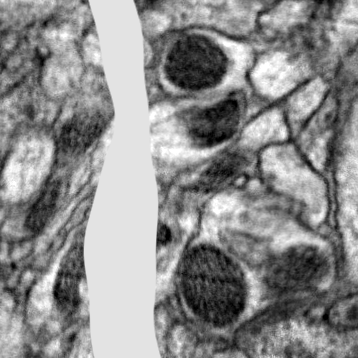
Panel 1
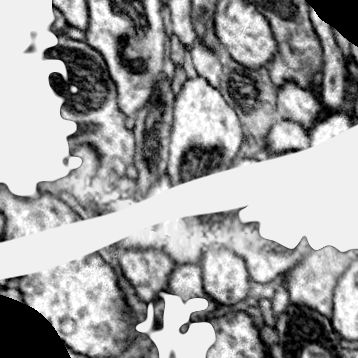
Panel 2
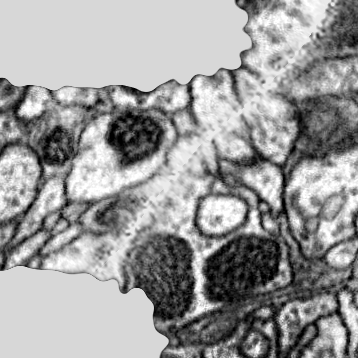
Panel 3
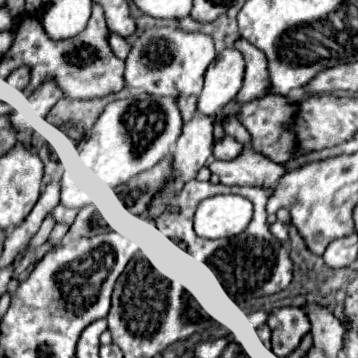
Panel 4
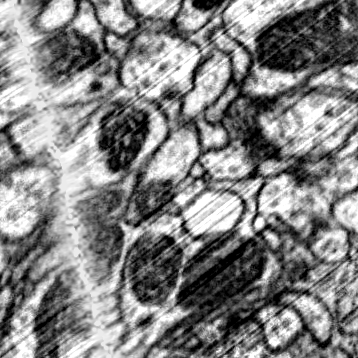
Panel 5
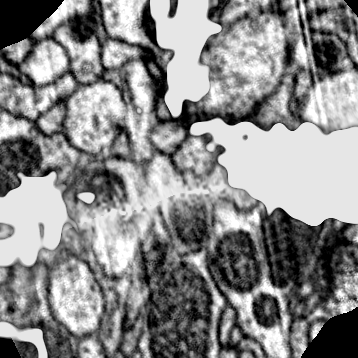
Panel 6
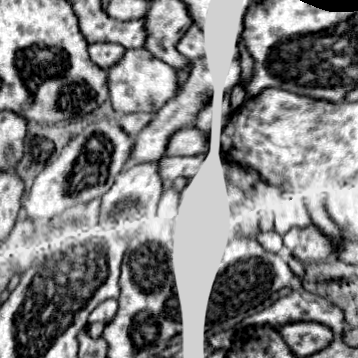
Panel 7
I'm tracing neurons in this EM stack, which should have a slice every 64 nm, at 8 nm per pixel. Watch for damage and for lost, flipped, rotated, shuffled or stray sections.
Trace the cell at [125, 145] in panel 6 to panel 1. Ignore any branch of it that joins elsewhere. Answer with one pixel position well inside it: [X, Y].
[254, 105]

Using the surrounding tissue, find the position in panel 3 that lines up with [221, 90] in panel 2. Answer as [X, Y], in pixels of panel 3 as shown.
[72, 159]

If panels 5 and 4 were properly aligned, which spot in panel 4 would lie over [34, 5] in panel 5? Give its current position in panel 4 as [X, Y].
[49, 5]

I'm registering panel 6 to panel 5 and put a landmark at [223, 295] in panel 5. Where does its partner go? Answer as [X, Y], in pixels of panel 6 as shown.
[307, 243]

